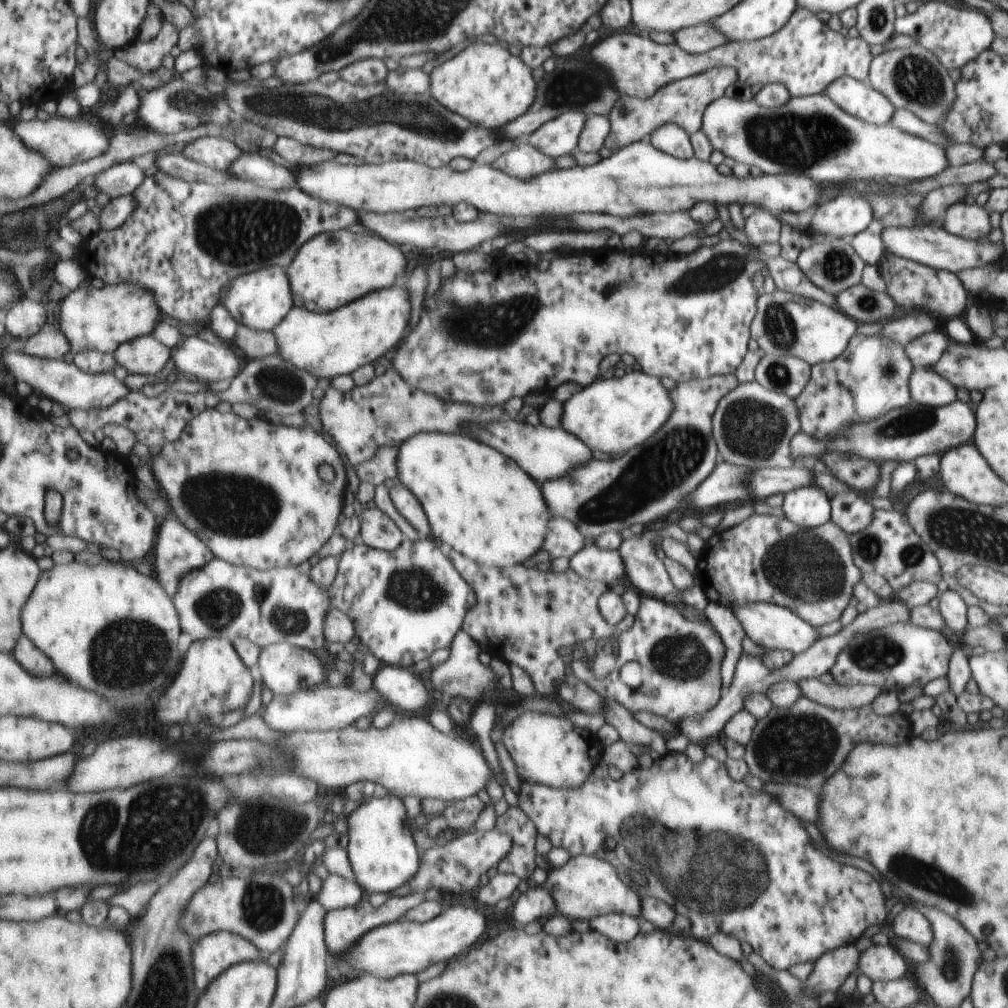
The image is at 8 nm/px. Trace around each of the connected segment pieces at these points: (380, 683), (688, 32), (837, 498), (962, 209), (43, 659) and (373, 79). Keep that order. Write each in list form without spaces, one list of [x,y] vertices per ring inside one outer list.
[[[380,666],[372,675],[372,687],[393,708],[417,712],[427,704],[425,686],[406,667]]]
[[[707,23],[683,27],[671,35],[674,36],[675,46],[687,54],[707,52],[728,41],[723,34],[719,34],[711,24]]]
[[[852,489],[833,495],[830,521],[839,525],[850,537],[867,527],[874,514],[873,506],[858,497],[858,493]]]
[[[958,201],[947,207],[943,218],[943,229],[949,234],[965,239],[987,237],[991,232],[988,212],[982,206]]]
[[[21,635],[21,640],[17,642],[14,652],[16,659],[20,661],[23,668],[33,673],[33,676],[49,678],[58,674],[53,660],[47,656],[29,636]]]
[[[377,57],[364,58],[340,70],[339,76],[357,87],[367,87],[387,78],[387,66]]]

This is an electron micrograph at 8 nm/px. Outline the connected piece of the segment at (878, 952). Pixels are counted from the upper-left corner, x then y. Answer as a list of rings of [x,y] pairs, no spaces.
[[[872,944],[867,950],[860,952],[857,966],[858,971],[872,982],[901,980],[907,972],[905,960],[895,950],[891,950],[890,946],[885,945]]]

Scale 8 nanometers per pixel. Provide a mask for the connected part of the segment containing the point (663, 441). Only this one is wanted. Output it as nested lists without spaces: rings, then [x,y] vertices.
[[[735,374],[725,376],[713,375],[704,379],[693,379],[687,382],[676,382],[667,396],[673,402],[673,412],[667,422],[645,442],[622,455],[613,456],[610,460],[591,458],[581,467],[573,469],[569,476],[561,476],[561,480],[549,480],[541,484],[543,497],[553,518],[565,518],[575,524],[583,538],[597,538],[602,534],[625,530],[633,524],[647,527],[649,522],[657,520],[677,510],[683,498],[700,486],[716,467],[719,453],[716,441],[712,436],[712,419],[721,399],[733,390],[739,383]]]

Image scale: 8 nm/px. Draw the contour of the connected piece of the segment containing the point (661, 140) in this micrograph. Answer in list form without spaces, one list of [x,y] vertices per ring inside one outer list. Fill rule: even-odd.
[[[661,124],[647,140],[653,148],[660,149],[661,152],[668,153],[669,156],[677,159],[687,160],[693,157],[688,134],[677,124]]]

